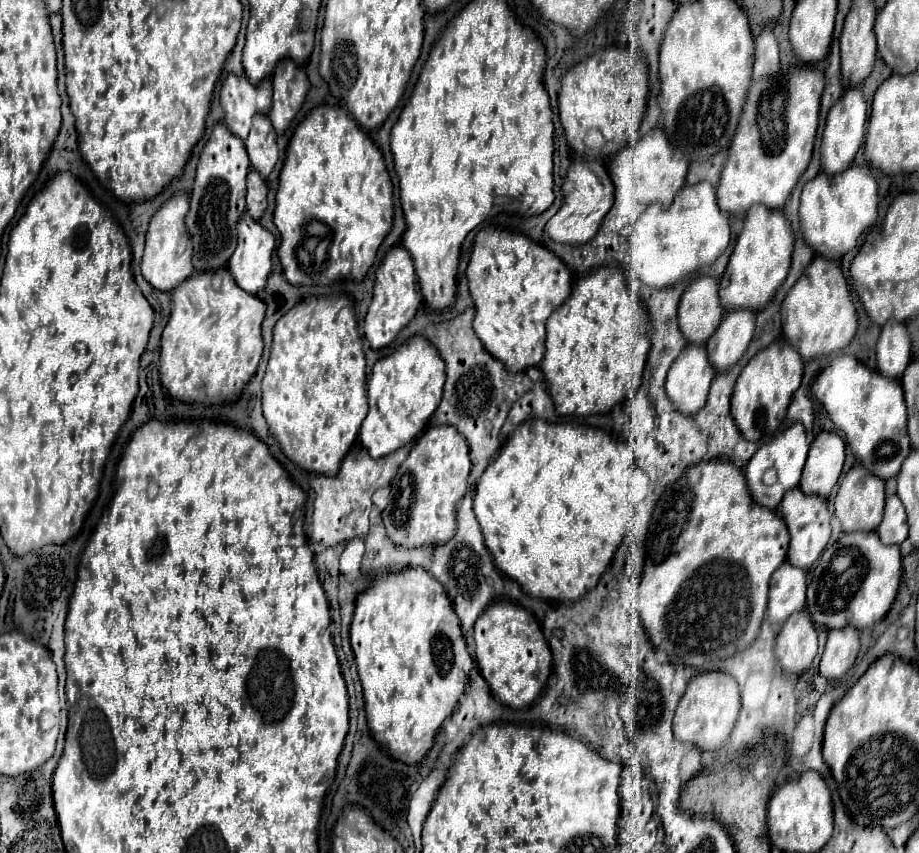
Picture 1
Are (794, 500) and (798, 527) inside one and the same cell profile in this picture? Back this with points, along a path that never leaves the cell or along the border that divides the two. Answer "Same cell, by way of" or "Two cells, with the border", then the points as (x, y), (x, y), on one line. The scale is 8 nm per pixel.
Same cell, by way of (792, 515)

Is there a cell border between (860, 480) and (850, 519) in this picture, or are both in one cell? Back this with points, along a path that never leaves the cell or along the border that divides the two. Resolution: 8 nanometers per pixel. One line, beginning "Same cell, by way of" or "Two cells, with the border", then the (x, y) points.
Same cell, by way of (851, 517)

